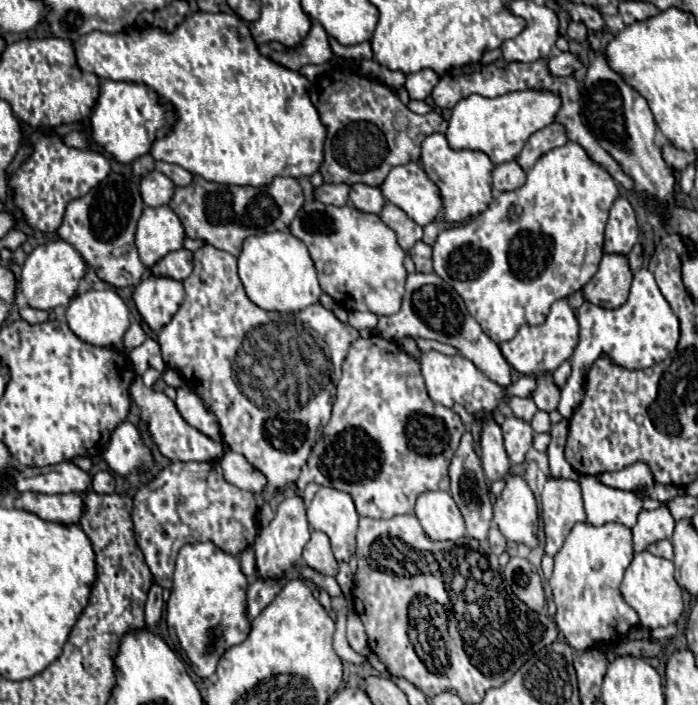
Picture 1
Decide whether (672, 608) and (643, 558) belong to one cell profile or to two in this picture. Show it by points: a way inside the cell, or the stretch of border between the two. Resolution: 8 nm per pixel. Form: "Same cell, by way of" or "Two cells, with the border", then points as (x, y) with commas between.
Same cell, by way of (667, 604), (652, 574), (648, 559)

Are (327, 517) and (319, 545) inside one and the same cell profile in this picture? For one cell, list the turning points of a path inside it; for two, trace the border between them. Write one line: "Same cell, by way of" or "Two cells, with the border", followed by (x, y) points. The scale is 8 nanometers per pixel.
Two cells, with the border (311, 530), (324, 532), (328, 536), (332, 548), (332, 553), (334, 554), (334, 557), (336, 558), (336, 561), (339, 564)

